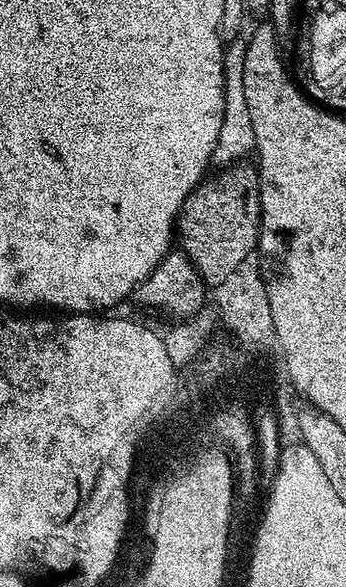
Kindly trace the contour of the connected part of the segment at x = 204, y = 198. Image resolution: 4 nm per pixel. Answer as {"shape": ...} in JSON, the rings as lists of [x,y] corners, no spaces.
{"shape":[[[228,165],[217,177],[209,176],[184,200],[178,218],[178,245],[209,286],[222,283],[256,237],[257,201],[255,174]]]}

